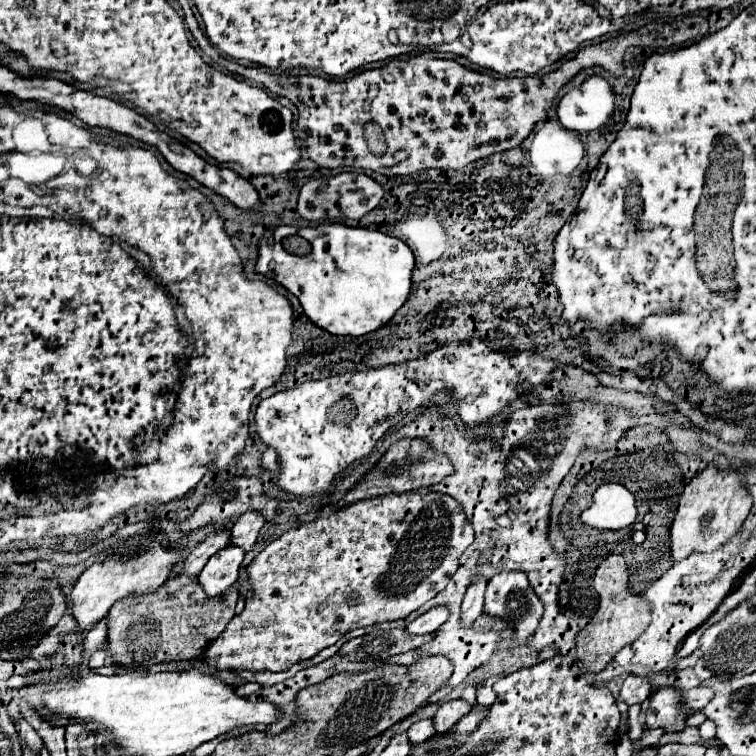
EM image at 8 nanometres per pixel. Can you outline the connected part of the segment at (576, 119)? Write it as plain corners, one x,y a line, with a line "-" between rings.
595,74
583,80
583,84
577,88
571,88
557,104
557,118
561,122
561,126
565,126
567,130
575,130
575,132
591,132
591,130
599,130
601,126
605,126
615,110
615,92
609,86
609,82

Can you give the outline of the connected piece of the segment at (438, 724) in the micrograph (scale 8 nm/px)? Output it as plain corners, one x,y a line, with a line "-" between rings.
461,698
445,702
443,706
439,706
435,718
433,718
433,726
437,732
447,732
453,724
457,724
467,712
471,710
471,706
467,702
463,702

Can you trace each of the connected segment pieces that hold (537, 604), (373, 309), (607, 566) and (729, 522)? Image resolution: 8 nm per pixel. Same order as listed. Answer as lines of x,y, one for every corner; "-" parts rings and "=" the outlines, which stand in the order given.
499,572
495,574
489,582
487,582
487,590
485,590
485,606
483,612
487,616
495,616
495,618
503,618
507,622
511,622
513,626
513,642
521,644
525,640
529,640
533,636
533,632
539,626
539,620
543,616
543,602
539,600
539,596
535,596
533,588
527,582
527,576
523,572
=
321,224
317,228
279,226
275,230
267,230
259,242
259,258
255,266
259,274
273,278
295,294
313,324
337,336
363,336
385,326
409,298
413,268
415,258
405,242
379,230
351,228
345,224
=
619,554
607,556
599,564
593,580
595,580
595,590
599,594
599,610
589,620
589,624
577,634
575,648
577,648
577,658
583,662
585,670
597,674
613,660
613,656
623,646
633,644
643,634
647,622
651,620
649,618
651,606
647,606
643,598
627,592
627,566
625,566
625,558
=
715,466
703,468
683,490
675,518
669,526
671,562
681,562
691,554
715,552
731,540
745,522
753,506
751,496
741,486
741,476
731,470
717,470

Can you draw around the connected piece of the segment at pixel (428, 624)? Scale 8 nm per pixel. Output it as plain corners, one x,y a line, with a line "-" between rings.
435,606
431,610
427,610
425,614
421,614
417,620
413,620
405,632
407,634
431,634
435,632
445,620
447,620
447,608
445,606

